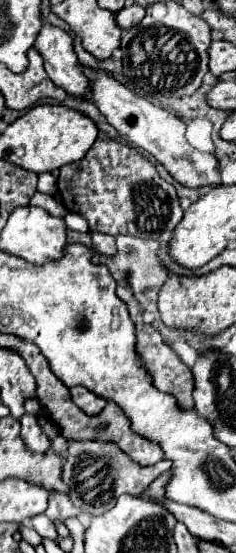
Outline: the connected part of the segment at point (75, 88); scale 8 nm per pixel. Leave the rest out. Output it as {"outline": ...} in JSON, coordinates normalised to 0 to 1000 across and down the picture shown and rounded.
{"outline":[[[208,42],[182,45],[148,89],[191,107],[191,128],[208,143],[284,165],[284,172],[369,179],[377,143],[352,136],[352,121],[309,92],[309,71],[267,56]]]}

